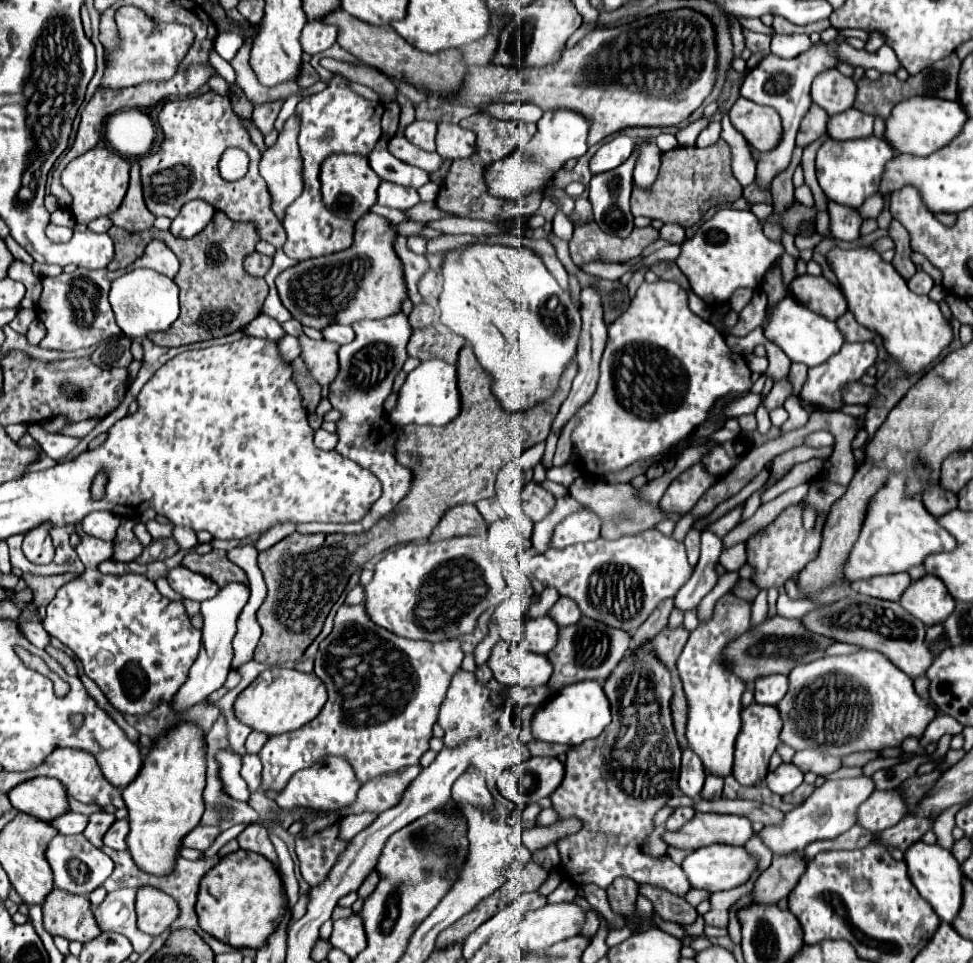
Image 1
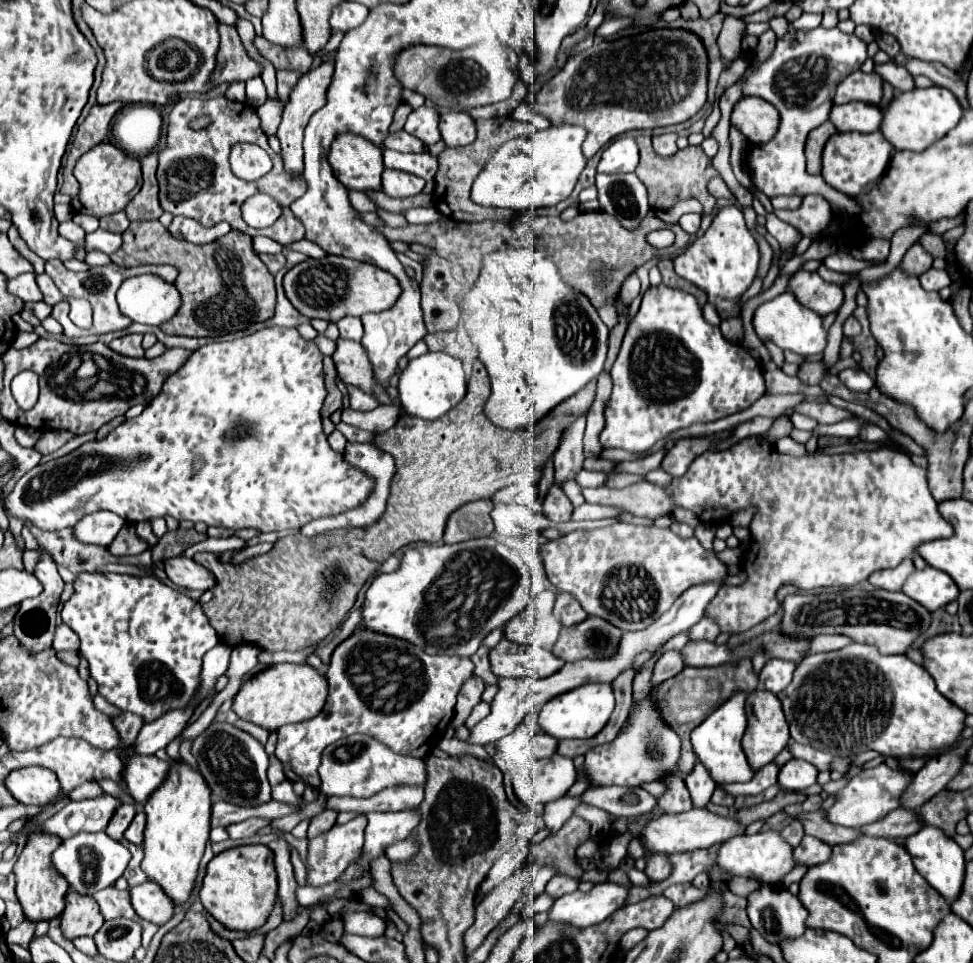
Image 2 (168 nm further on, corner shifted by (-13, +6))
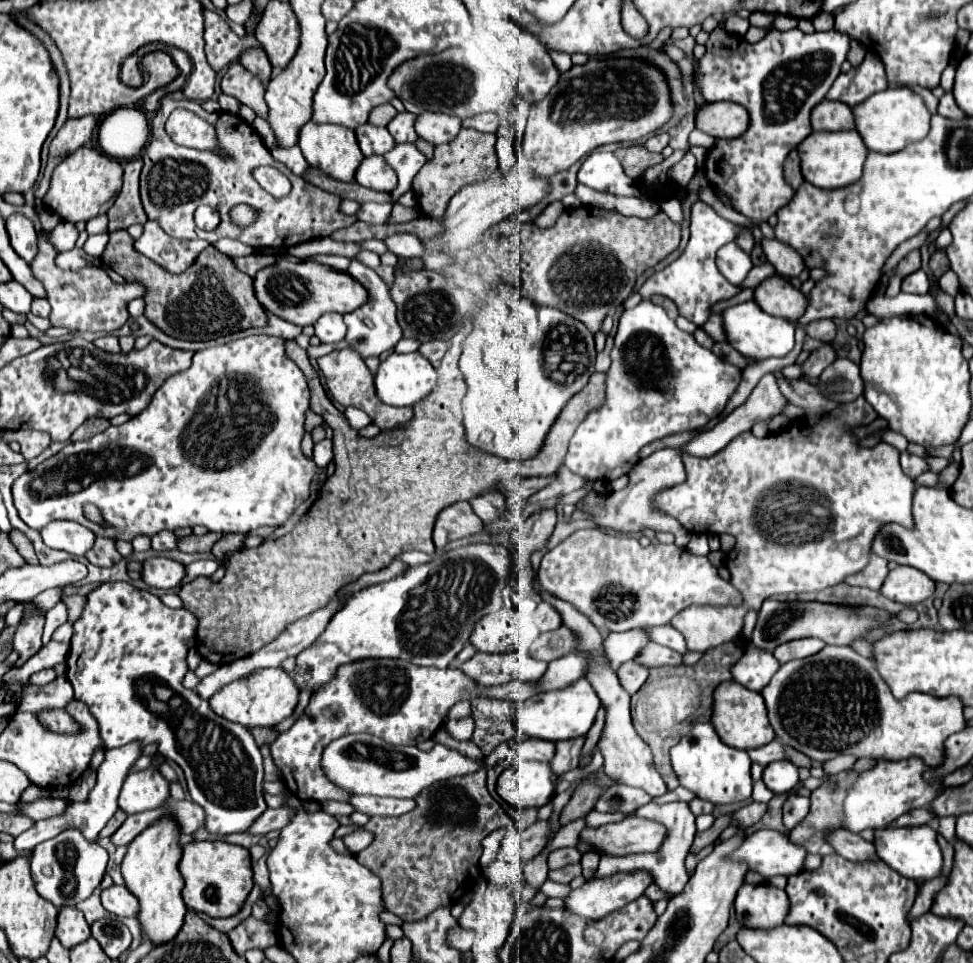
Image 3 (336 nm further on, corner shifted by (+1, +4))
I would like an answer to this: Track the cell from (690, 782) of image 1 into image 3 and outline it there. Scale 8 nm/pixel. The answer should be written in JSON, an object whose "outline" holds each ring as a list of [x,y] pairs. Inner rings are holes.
{"outline":[[[648,803],[642,805],[634,811],[634,815],[638,817],[646,817],[646,819],[654,819],[658,823],[662,823],[666,827],[666,843],[662,843],[662,851],[654,851],[654,855],[626,855],[626,857],[600,857],[600,867],[596,871],[594,877],[608,877],[612,873],[618,871],[632,871],[632,869],[646,869],[654,875],[654,883],[672,899],[674,895],[684,891],[684,885],[688,883],[690,875],[686,871],[684,859],[690,851],[690,845],[694,841],[694,833],[696,833],[696,825],[694,825],[694,815],[688,809],[688,803]]]}

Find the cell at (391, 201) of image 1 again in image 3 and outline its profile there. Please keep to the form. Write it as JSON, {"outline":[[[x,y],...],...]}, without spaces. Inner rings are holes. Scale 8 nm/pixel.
{"outline":[[[382,155],[364,157],[356,171],[356,183],[368,189],[390,193],[396,187],[396,173]]]}

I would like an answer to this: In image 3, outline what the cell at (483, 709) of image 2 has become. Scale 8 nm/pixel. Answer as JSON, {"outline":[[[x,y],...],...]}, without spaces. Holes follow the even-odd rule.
{"outline":[[[472,717],[460,719],[460,721],[448,719],[444,723],[444,729],[450,733],[452,739],[456,739],[456,741],[468,741],[472,737],[472,731],[474,731],[474,719]]]}

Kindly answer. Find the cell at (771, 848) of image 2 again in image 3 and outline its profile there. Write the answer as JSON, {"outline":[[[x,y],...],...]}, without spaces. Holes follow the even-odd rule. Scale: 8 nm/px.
{"outline":[[[760,829],[750,833],[732,857],[738,861],[746,861],[752,871],[762,873],[764,877],[790,877],[804,869],[806,849],[790,843],[788,833]]]}

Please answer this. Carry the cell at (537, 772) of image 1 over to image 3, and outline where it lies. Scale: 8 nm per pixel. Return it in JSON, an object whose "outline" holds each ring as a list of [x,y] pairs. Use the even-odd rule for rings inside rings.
{"outline":[[[516,759],[496,783],[498,795],[518,809],[542,807],[554,797],[556,775],[548,763]]]}

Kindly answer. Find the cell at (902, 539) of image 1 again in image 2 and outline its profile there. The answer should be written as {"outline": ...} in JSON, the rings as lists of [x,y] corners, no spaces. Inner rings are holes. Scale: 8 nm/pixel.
{"outline":[[[746,437],[726,451],[702,453],[692,461],[686,475],[672,479],[672,485],[668,489],[660,489],[658,485],[640,481],[624,489],[582,489],[582,495],[588,503],[616,505],[628,509],[628,513],[636,517],[648,519],[670,515],[672,507],[684,507],[694,511],[700,521],[722,523],[734,511],[752,505],[758,507],[758,513],[750,523],[752,543],[742,559],[744,571],[748,573],[748,581],[740,587],[724,585],[706,609],[706,615],[720,625],[720,631],[728,633],[748,631],[750,627],[762,623],[766,617],[774,615],[778,609],[776,591],[784,583],[792,583],[804,591],[816,587],[852,587],[868,579],[874,571],[892,569],[900,565],[904,557],[914,559],[918,555],[916,549],[922,541],[946,539],[954,533],[952,525],[948,525],[948,521],[940,517],[938,503],[928,491],[926,469],[914,465],[908,455],[890,449],[854,451],[842,455],[792,457],[778,453],[772,445],[758,437]]]}

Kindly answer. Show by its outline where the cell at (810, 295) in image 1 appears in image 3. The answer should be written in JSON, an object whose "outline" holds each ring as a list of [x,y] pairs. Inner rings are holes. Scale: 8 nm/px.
{"outline":[[[778,275],[764,279],[754,289],[754,301],[762,305],[764,311],[770,311],[770,315],[790,319],[792,323],[800,319],[806,311],[806,297],[802,295],[802,291],[794,289],[788,281],[780,279]]]}

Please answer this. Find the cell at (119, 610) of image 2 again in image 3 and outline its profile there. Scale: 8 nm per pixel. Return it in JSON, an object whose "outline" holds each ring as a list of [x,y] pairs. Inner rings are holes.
{"outline":[[[128,582],[102,583],[88,593],[84,613],[74,623],[66,677],[74,687],[74,697],[86,703],[98,721],[100,739],[106,749],[132,741],[138,741],[142,747],[156,743],[158,753],[178,763],[184,771],[190,797],[206,811],[206,829],[218,835],[242,833],[268,809],[262,791],[262,753],[250,729],[216,715],[208,701],[182,687],[182,679],[188,673],[186,641],[196,635],[196,625],[198,621],[190,611],[170,609],[156,595],[140,591]]]}

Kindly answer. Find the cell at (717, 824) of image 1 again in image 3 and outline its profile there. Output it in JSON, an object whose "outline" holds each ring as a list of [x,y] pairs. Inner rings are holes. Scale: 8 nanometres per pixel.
{"outline":[[[626,817],[620,823],[608,823],[600,827],[584,827],[580,841],[588,843],[598,855],[630,855],[658,851],[666,829],[650,819]]]}

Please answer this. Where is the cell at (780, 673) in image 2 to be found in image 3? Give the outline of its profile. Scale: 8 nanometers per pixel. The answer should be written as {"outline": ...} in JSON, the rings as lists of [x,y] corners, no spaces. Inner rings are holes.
{"outline":[[[750,645],[742,659],[738,659],[738,663],[734,665],[732,675],[734,681],[738,681],[740,685],[752,691],[762,691],[770,683],[778,667],[780,663],[770,651],[758,651],[758,647]]]}

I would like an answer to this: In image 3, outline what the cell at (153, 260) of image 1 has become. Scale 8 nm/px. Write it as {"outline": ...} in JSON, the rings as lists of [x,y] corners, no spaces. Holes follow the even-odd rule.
{"outline":[[[38,231],[38,249],[40,251],[30,267],[48,291],[48,301],[52,305],[50,321],[54,327],[70,327],[72,331],[116,331],[130,317],[126,311],[126,303],[144,295],[144,287],[140,283],[118,285],[100,267],[82,267],[78,271],[60,269],[56,265],[58,251],[54,251],[54,245],[48,241],[46,231]]]}

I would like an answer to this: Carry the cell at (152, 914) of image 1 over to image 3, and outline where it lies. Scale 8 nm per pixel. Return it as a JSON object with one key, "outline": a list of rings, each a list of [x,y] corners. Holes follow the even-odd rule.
{"outline":[[[112,885],[102,891],[102,905],[116,917],[134,917],[138,911],[138,899],[124,887]]]}

